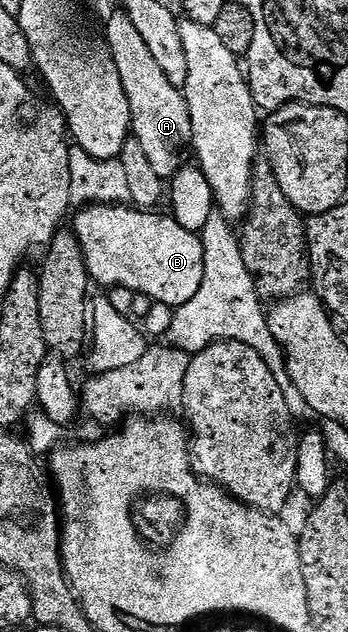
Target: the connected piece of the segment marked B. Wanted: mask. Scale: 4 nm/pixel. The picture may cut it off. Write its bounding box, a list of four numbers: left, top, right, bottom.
[73,203,205,309]

